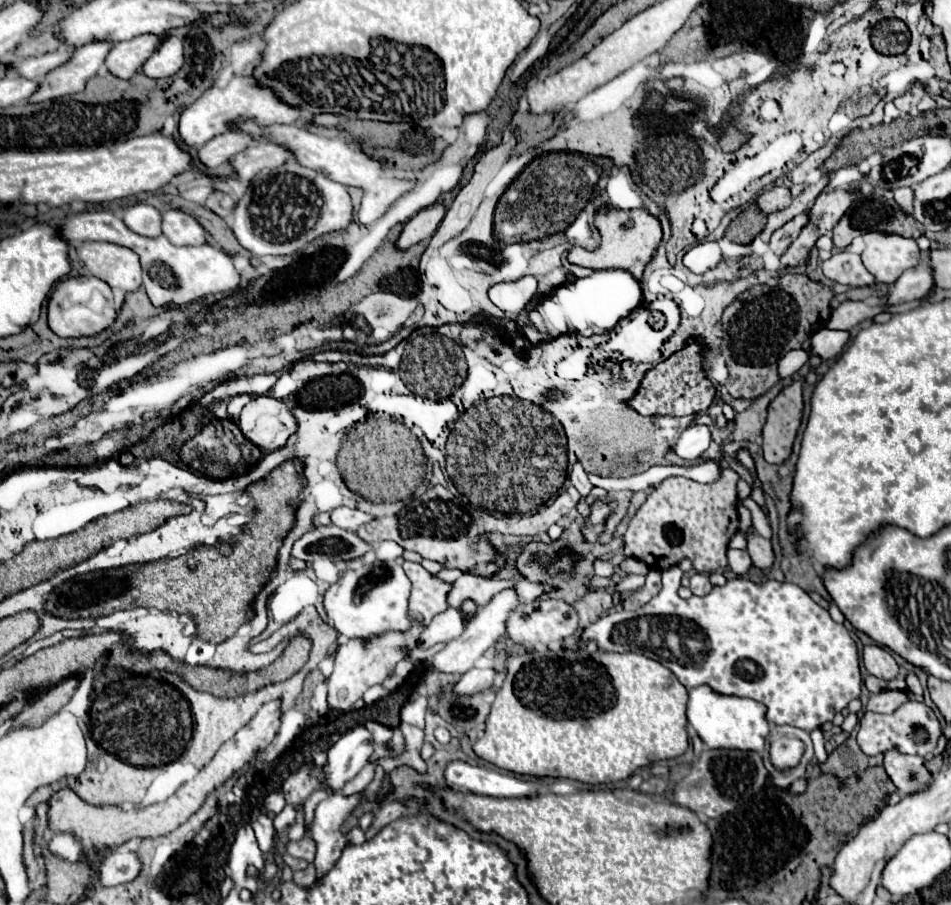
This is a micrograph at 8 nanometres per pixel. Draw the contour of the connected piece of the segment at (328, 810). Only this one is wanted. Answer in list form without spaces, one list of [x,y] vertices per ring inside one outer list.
[[[333,793],[329,799],[321,801],[315,807],[313,813],[313,823],[307,829],[307,835],[311,835],[317,841],[317,855],[315,855],[315,867],[317,867],[317,877],[327,873],[333,863],[339,859],[343,847],[347,841],[341,837],[339,827],[343,821],[359,807],[363,801],[363,793],[343,797],[339,793]]]

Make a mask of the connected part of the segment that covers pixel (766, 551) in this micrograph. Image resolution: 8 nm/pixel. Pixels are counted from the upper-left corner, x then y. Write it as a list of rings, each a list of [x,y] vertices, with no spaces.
[[[747,531],[741,533],[747,539],[747,553],[751,555],[751,561],[755,567],[759,567],[761,571],[767,571],[773,565],[773,547],[769,539],[763,539],[761,535],[757,535],[755,531]]]

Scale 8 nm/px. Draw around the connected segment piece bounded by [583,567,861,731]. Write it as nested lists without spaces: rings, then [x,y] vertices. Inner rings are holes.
[[[673,567],[663,571],[663,587],[657,597],[647,601],[637,611],[613,611],[605,615],[597,623],[585,627],[583,637],[597,641],[599,649],[603,651],[617,651],[617,653],[637,651],[637,653],[655,657],[667,669],[671,669],[685,687],[709,685],[713,687],[713,691],[721,695],[735,695],[735,697],[747,697],[747,699],[759,701],[767,707],[767,719],[773,725],[793,725],[805,731],[813,731],[823,723],[831,721],[841,709],[847,707],[849,701],[861,697],[861,671],[859,671],[859,655],[857,655],[855,641],[851,639],[849,631],[843,625],[835,623],[829,617],[829,611],[819,607],[801,587],[787,581],[769,579],[769,581],[755,583],[747,577],[733,577],[733,579],[727,579],[725,585],[713,587],[711,593],[703,597],[693,595],[689,599],[681,599],[677,595],[677,589],[679,589],[679,569]],[[659,615],[691,619],[701,627],[707,641],[707,655],[701,657],[699,665],[677,663],[677,659],[665,659],[665,655],[651,651],[645,645],[645,641],[627,637],[627,629],[633,629],[633,623],[637,627],[639,619],[659,617]]]

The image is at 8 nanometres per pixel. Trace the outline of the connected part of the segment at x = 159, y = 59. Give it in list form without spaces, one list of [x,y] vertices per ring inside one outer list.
[[[167,35],[153,55],[141,65],[141,71],[151,79],[171,77],[181,69],[183,59],[183,43],[177,37]]]

